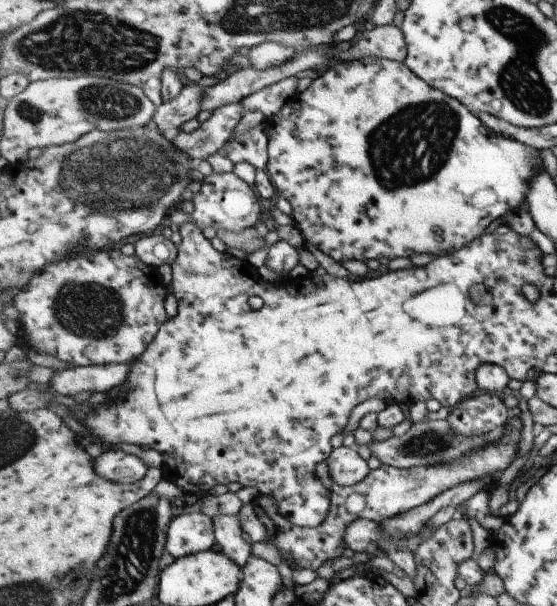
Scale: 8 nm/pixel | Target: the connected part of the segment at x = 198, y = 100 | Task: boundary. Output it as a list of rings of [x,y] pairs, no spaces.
[[[199,85],[184,86],[181,95],[169,103],[158,106],[154,115],[155,125],[161,133],[174,129],[182,131],[183,125],[195,119],[203,110],[203,97],[205,93]]]

